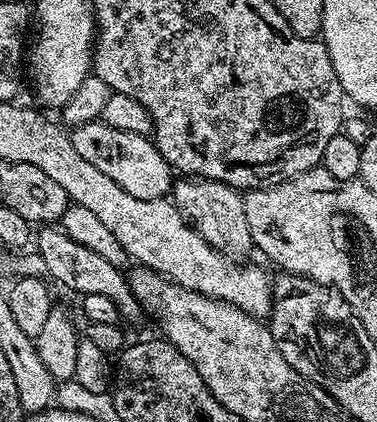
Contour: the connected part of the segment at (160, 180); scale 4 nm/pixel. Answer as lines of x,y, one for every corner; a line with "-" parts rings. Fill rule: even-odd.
103,123
77,125
74,129
74,140
78,147
78,155
82,155
89,163
94,163
98,171
106,171
110,179
118,183
130,195
135,197
163,197
171,194
174,184
174,170
165,165
164,156
156,150
149,138
137,133
123,133

